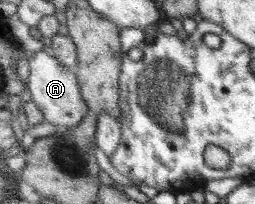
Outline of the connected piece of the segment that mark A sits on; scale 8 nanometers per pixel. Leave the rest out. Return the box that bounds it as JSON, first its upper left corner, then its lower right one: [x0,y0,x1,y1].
[27,49,89,128]

